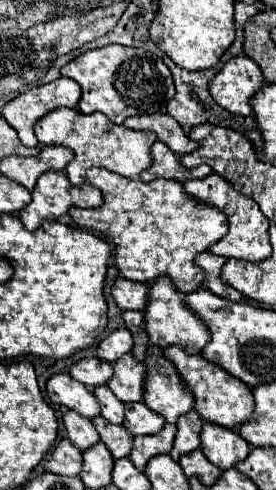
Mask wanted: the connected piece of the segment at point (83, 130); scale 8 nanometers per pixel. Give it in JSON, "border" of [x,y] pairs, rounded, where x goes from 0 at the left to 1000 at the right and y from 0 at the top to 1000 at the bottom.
{"border":[[[203,220],[152,237],[123,269],[145,286],[145,294],[210,294],[268,306],[268,327],[239,339],[239,359],[268,380],[304,376],[312,347],[333,339],[362,339],[384,347],[406,347],[457,363],[500,363],[514,347],[529,347],[551,335],[543,302],[565,290],[565,273],[536,265],[471,265],[457,257],[428,257],[406,245],[391,245],[377,233],[290,233],[283,224],[254,220]]]}

